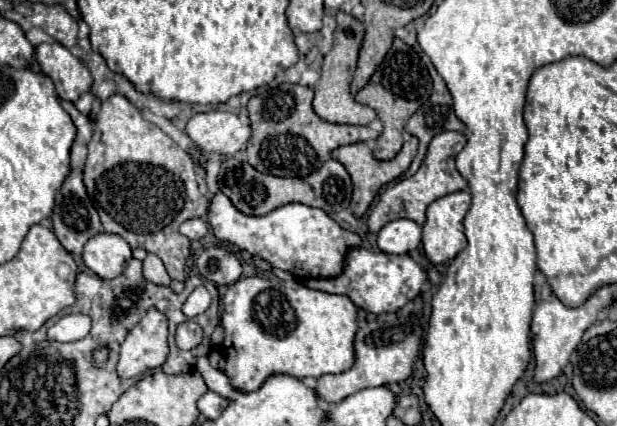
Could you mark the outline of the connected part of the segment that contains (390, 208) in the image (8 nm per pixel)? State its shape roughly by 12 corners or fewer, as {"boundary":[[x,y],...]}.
{"boundary":[[441,132],[417,174],[389,186],[367,218],[425,224],[433,200],[467,190],[455,156],[467,140]]}

